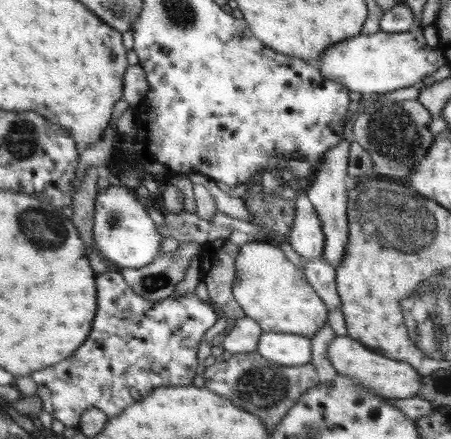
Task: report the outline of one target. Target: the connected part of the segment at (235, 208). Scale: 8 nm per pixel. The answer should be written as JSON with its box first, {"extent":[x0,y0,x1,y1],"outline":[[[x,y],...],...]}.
{"extent":[185,172,255,223],"outline":[[[188,172],[185,176],[193,183],[201,183],[206,187],[208,193],[214,197],[218,211],[248,223],[255,223],[255,216],[248,210],[243,200],[240,197],[235,197],[222,191],[218,186],[218,182],[200,172]]]}

